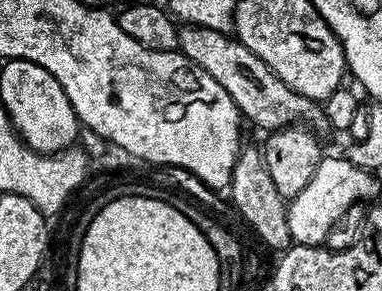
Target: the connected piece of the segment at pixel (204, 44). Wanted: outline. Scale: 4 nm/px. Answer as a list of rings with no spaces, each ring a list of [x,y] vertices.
[[[186,26],[179,31],[178,48],[193,64],[199,64],[204,71],[212,74],[212,78],[216,78],[216,82],[220,82],[220,86],[224,86],[224,90],[228,90],[239,113],[249,123],[251,120],[259,124],[266,128],[267,133],[291,126],[309,126],[314,130],[327,127],[328,116],[319,101],[296,94],[296,90],[289,88],[263,60],[256,58],[256,54],[252,54],[252,50],[248,50],[248,46],[241,44],[233,35],[206,27]]]

